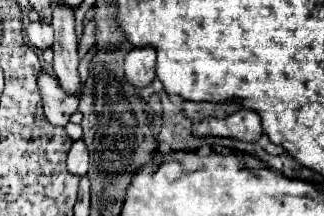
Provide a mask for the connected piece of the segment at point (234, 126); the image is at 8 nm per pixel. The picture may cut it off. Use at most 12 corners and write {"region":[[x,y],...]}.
{"region":[[237,110],[193,126],[195,136],[225,136],[241,142],[261,138],[255,110]]}

